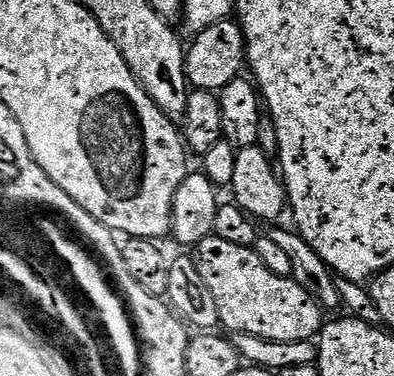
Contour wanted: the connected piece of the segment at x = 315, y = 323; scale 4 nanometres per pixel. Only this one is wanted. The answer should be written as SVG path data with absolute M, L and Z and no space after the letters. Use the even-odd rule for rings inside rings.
M213 235L204 238L196 245L193 257L200 270L200 278L204 278L204 286L208 286L208 290L212 290L212 298L216 298L218 318L221 327L227 333L243 332L272 342L314 340L321 333L324 327L322 305L314 299L314 295L304 290L304 286L297 284L290 276L281 276L268 270L268 266L254 248L236 246L232 242L224 242L224 238Z

